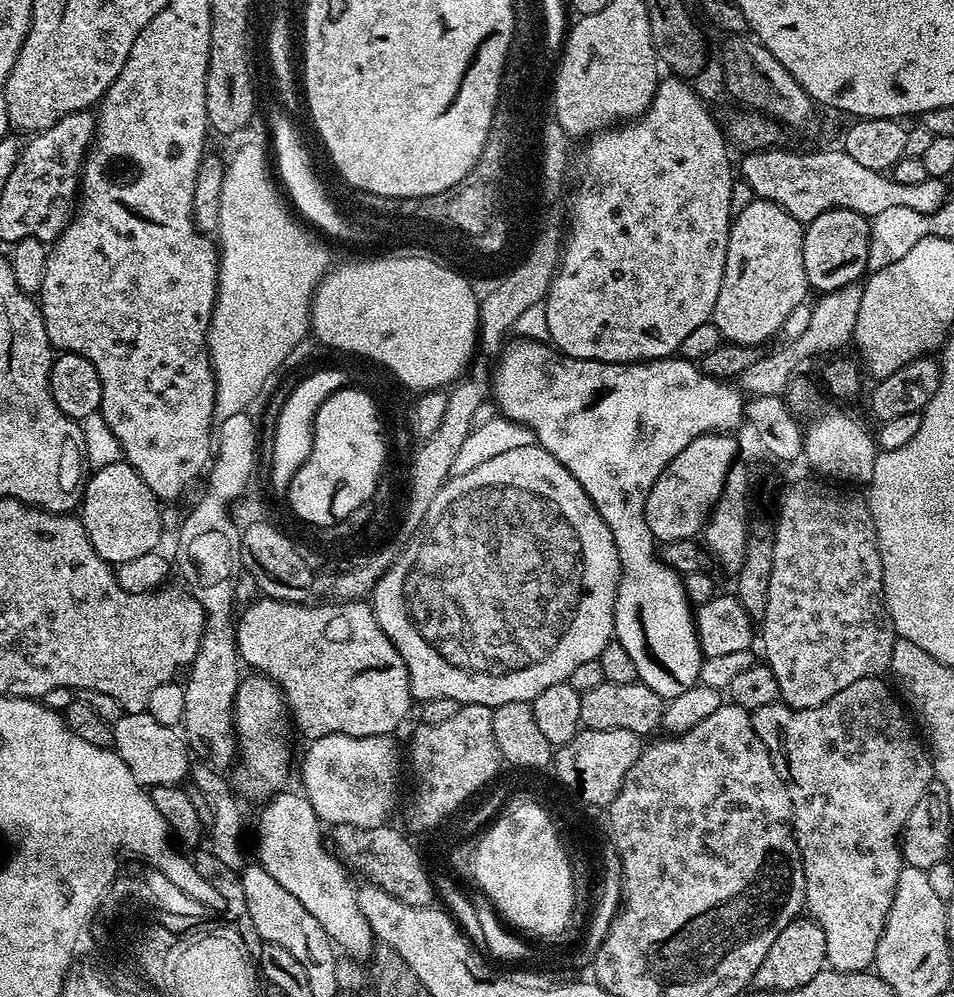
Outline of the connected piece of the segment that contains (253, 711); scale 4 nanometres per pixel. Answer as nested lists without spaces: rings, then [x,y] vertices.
[[[263,674],[248,675],[241,679],[234,698],[238,745],[238,763],[234,768],[234,773],[236,772],[234,784],[245,801],[248,799],[264,802],[275,796],[277,792],[285,791],[289,787],[288,763],[292,760],[292,752],[288,749],[288,736],[284,733],[289,721],[286,719],[286,705],[280,685],[275,684]]]

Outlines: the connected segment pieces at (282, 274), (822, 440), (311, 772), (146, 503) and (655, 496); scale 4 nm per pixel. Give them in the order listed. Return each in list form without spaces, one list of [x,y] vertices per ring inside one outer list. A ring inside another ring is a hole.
[[[256,136],[238,145],[232,161],[227,161],[218,226],[214,231],[218,237],[220,277],[216,287],[216,305],[208,327],[208,356],[212,359],[212,372],[216,376],[216,414],[220,420],[251,409],[252,399],[267,386],[268,379],[280,367],[285,367],[290,350],[309,335],[312,296],[330,268],[327,250],[303,228],[305,225],[286,203],[274,179],[270,152],[263,138]]]
[[[824,412],[810,426],[805,427],[803,459],[816,471],[813,473],[821,477],[844,484],[854,482],[860,486],[867,485],[873,478],[877,455],[875,437],[860,423],[842,412]]]
[[[334,734],[318,738],[307,746],[304,765],[300,776],[304,779],[303,795],[308,797],[314,814],[325,825],[358,824],[361,826],[380,826],[392,812],[392,803],[396,800],[396,767],[402,764],[402,752],[396,749],[392,736],[343,736]]]
[[[121,462],[97,468],[87,477],[78,518],[84,523],[94,550],[98,550],[103,560],[115,566],[161,547],[160,531],[164,524],[160,521],[160,508],[161,501],[157,500],[150,486],[142,482],[142,478],[127,462]]]
[[[703,432],[662,470],[646,498],[646,523],[657,541],[690,540],[703,533],[724,492],[728,471],[738,460],[734,437],[727,432]]]

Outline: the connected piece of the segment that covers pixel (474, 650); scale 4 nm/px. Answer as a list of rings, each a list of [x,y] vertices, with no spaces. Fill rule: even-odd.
[[[533,443],[499,454],[462,477],[451,477],[430,502],[420,528],[414,532],[411,541],[394,563],[381,571],[380,580],[370,593],[370,603],[378,618],[378,626],[382,626],[386,638],[394,642],[398,654],[402,654],[402,662],[406,662],[413,701],[454,698],[454,702],[462,706],[481,704],[494,709],[506,702],[531,702],[538,694],[542,694],[542,690],[567,682],[580,663],[599,660],[602,650],[606,650],[616,631],[614,610],[617,583],[616,548],[612,544],[610,526],[602,522],[594,502],[586,490],[582,490],[574,474],[570,474],[570,470],[566,470],[566,466],[562,466],[562,462],[558,462],[558,458],[551,456],[545,448]]]

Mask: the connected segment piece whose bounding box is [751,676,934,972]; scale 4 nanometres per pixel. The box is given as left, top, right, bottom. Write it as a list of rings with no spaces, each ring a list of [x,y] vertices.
[[[880,676],[858,678],[858,682],[846,686],[846,690],[838,690],[838,694],[834,694],[834,698],[830,698],[822,706],[791,708],[789,704],[777,702],[770,706],[758,706],[758,710],[751,713],[754,734],[758,734],[758,738],[762,738],[762,742],[768,748],[770,758],[774,762],[774,770],[778,770],[778,774],[783,778],[784,785],[788,787],[790,794],[792,835],[796,837],[800,861],[804,863],[804,903],[807,915],[816,921],[816,925],[823,930],[826,936],[827,967],[840,972],[862,972],[873,967],[878,942],[882,938],[884,923],[890,914],[890,906],[894,902],[894,890],[898,886],[898,874],[902,867],[900,850],[902,829],[910,810],[914,810],[918,798],[922,798],[922,794],[926,794],[928,787],[934,783],[931,755],[926,751],[921,737],[919,735],[916,737],[912,733],[912,728],[908,725],[907,718],[904,717],[905,705],[898,699],[897,693],[891,687],[888,689],[882,681]]]

